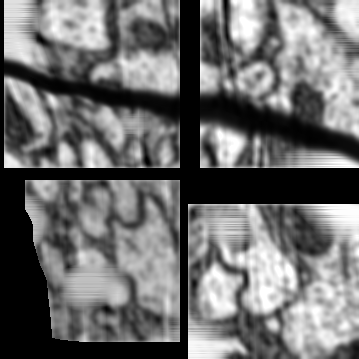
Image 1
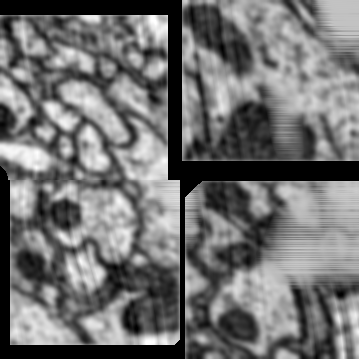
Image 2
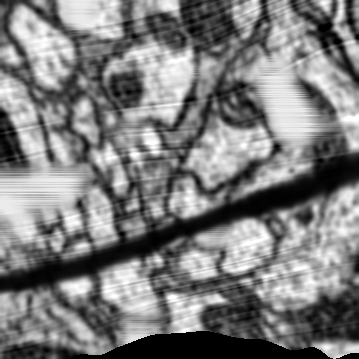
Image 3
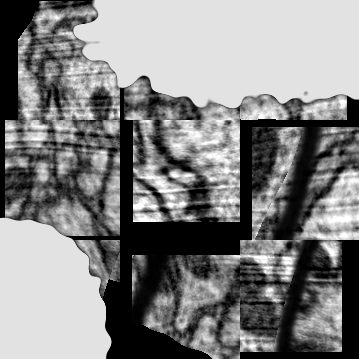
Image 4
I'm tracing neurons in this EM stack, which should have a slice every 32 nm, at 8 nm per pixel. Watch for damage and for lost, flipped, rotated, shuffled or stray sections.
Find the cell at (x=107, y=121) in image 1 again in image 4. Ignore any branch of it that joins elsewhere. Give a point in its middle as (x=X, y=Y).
(x=64, y=129)

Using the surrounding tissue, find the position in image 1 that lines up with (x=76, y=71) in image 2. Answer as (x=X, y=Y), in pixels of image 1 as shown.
(x=107, y=141)

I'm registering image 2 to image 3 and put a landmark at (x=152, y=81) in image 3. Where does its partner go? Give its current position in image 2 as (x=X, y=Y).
(x=258, y=305)

